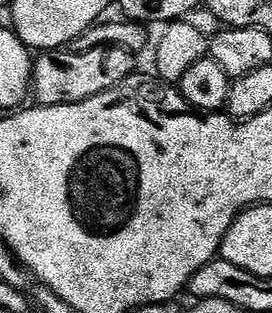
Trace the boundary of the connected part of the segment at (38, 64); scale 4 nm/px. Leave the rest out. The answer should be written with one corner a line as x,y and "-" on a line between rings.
103,45
92,46
89,50
61,48
37,53
32,64
31,97
36,97
35,101
42,106
78,104
82,100
90,100
102,92
121,86
137,73
137,55
133,51
125,46

